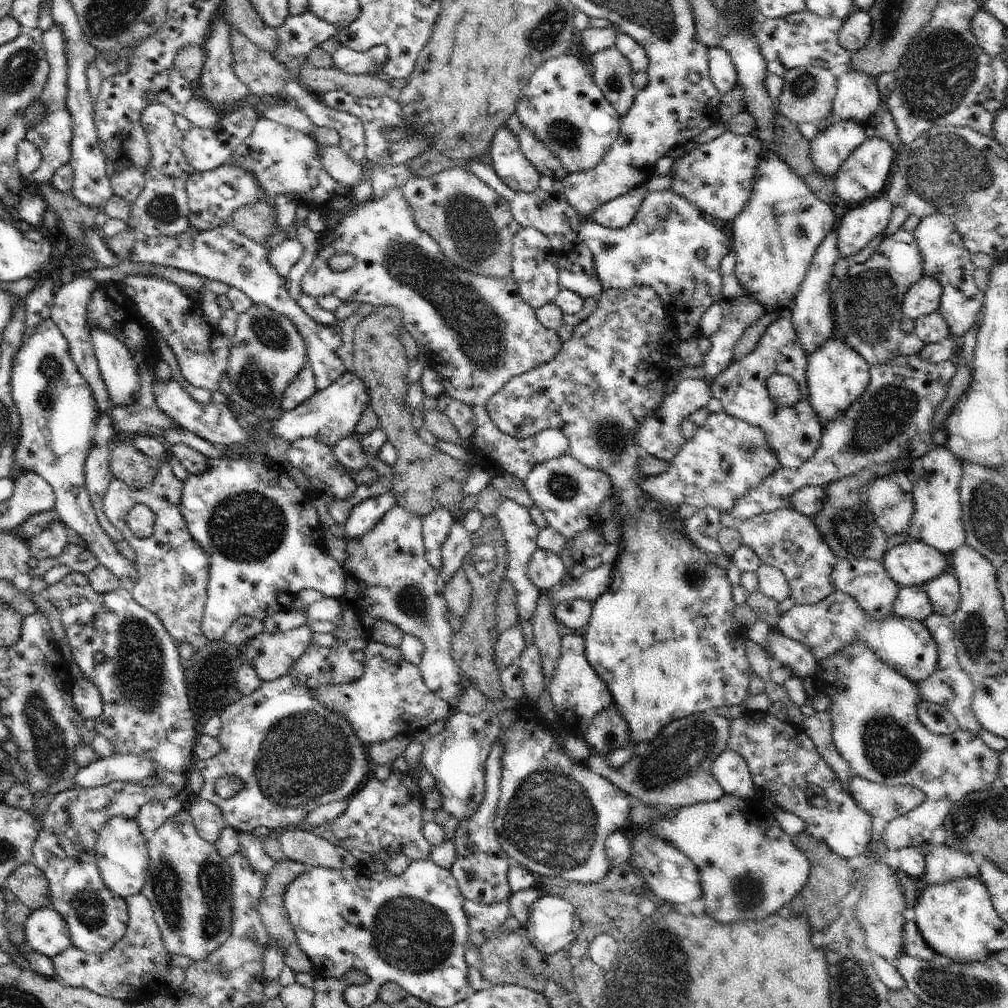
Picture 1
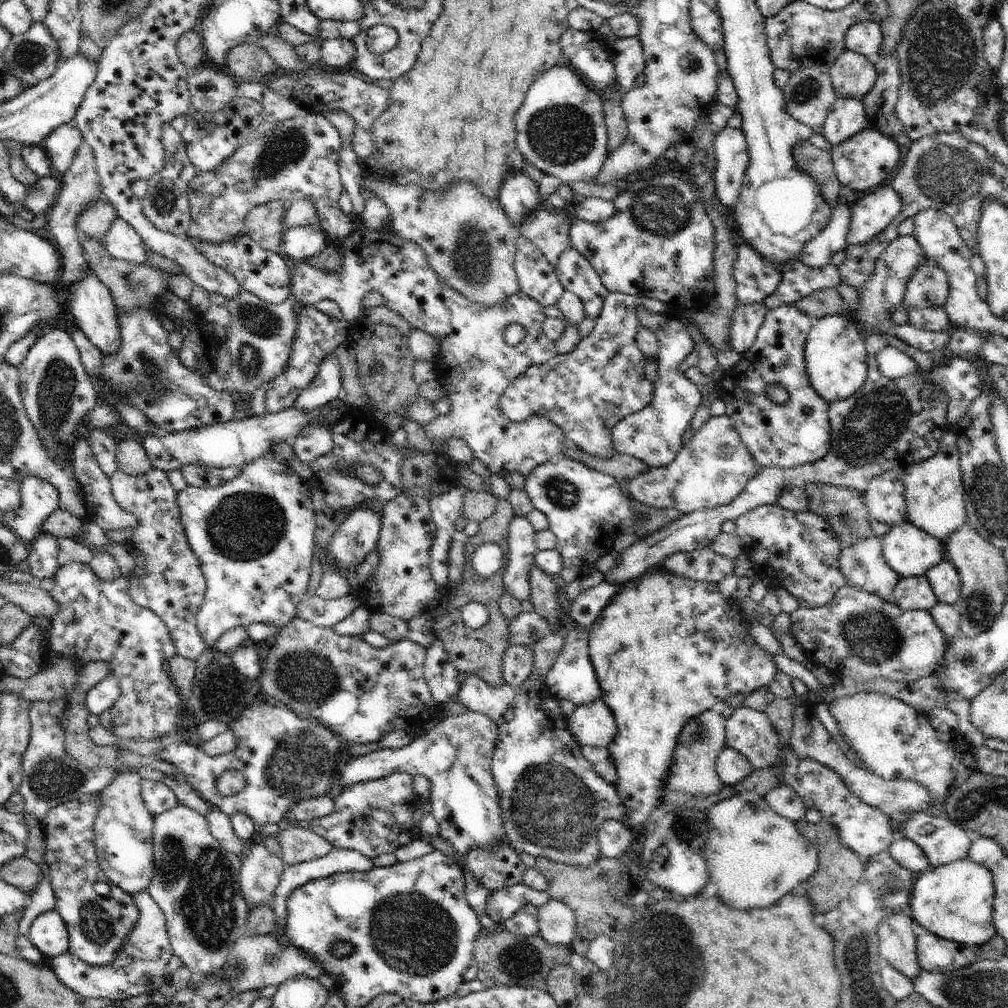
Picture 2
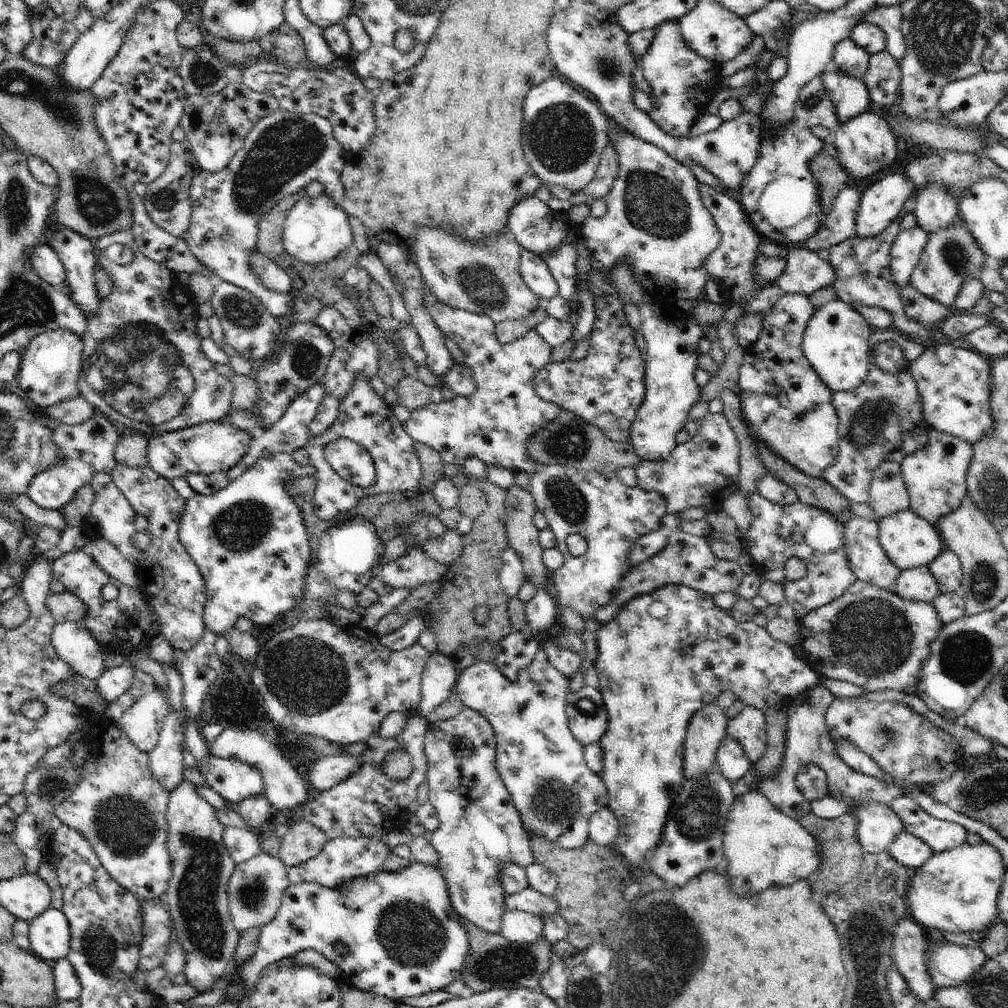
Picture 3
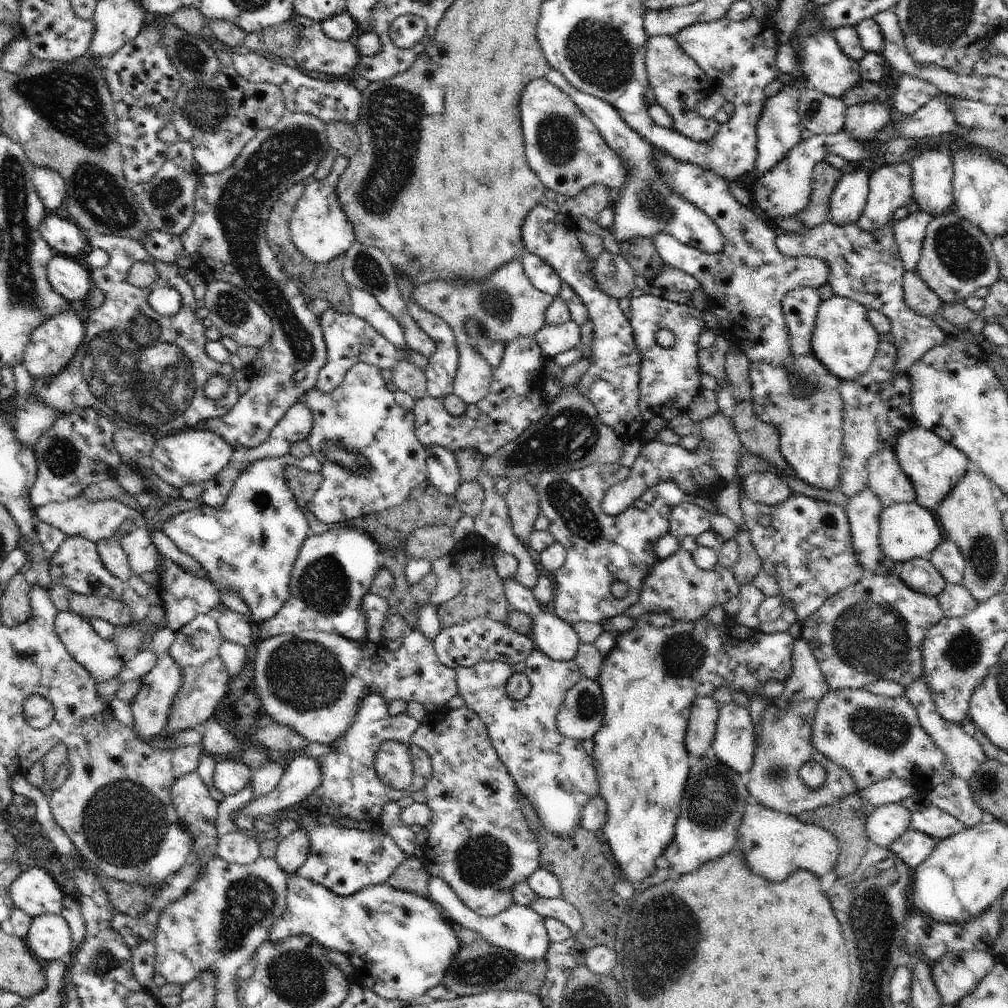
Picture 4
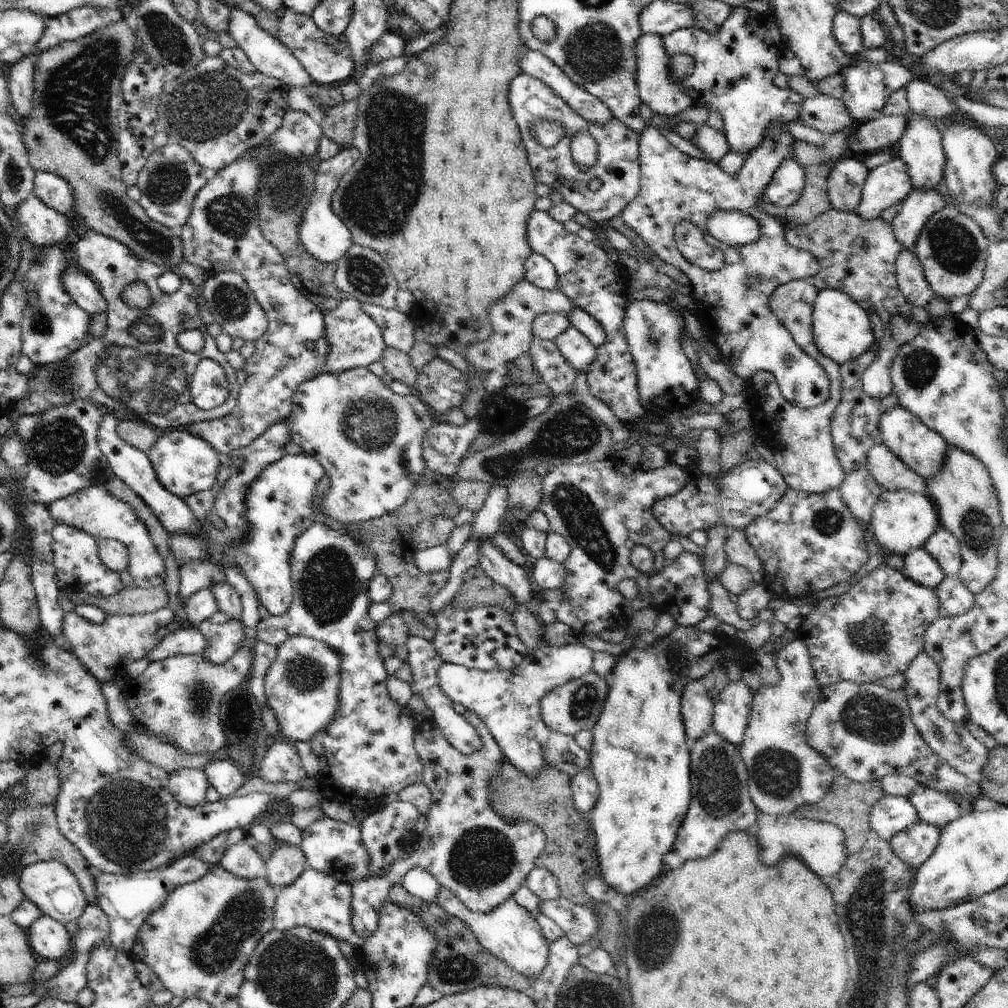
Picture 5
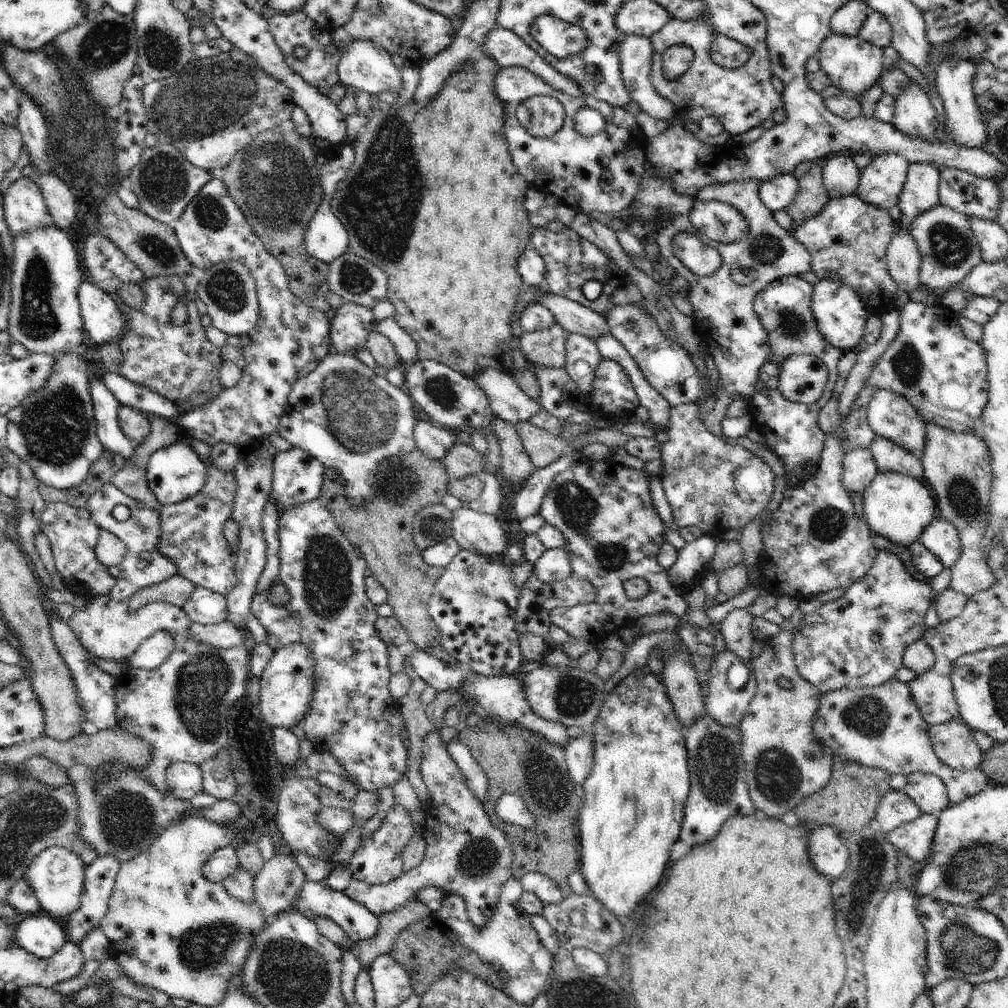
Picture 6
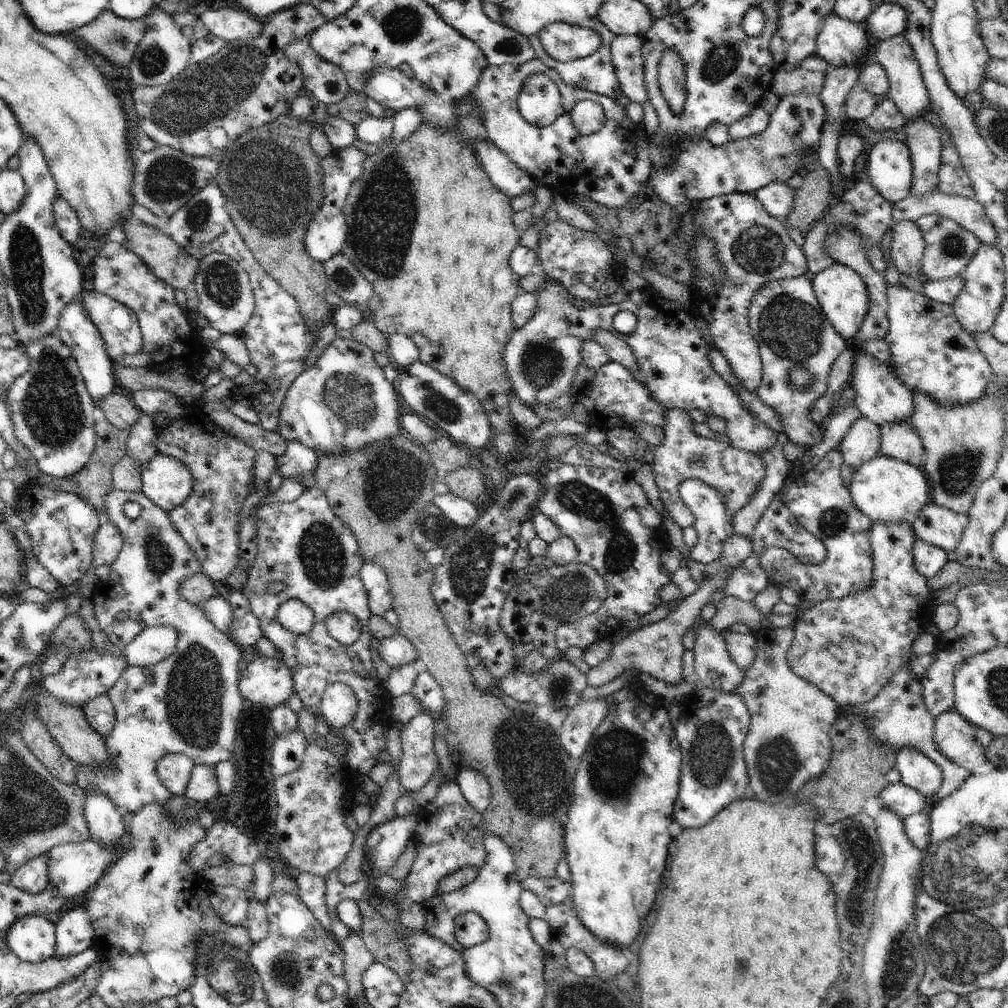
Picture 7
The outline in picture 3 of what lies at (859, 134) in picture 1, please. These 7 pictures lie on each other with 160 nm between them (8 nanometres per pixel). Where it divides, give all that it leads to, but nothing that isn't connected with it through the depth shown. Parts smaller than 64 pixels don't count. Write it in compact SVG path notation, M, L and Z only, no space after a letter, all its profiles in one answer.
M832 65L820 75L823 76L824 86L834 103L840 125L869 110L871 100L862 79L852 78Z

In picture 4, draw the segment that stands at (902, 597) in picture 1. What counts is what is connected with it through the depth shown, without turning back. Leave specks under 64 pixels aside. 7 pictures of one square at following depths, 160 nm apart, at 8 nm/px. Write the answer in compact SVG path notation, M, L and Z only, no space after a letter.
M915 558L903 563L899 577L914 592L933 597L937 597L938 593L947 585L929 559Z

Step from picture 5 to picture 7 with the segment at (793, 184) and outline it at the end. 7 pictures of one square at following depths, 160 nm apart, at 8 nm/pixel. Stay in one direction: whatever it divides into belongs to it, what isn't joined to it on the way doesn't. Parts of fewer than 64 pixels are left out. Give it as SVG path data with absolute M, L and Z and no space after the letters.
M774 181L754 193L770 216L786 220L795 195L795 189L788 183Z

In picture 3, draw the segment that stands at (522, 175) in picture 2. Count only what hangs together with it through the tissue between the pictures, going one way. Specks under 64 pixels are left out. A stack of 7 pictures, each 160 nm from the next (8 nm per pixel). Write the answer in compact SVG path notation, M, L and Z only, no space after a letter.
M534 194L522 198L508 211L506 230L524 249L553 253L570 236L561 221L562 213L550 209Z

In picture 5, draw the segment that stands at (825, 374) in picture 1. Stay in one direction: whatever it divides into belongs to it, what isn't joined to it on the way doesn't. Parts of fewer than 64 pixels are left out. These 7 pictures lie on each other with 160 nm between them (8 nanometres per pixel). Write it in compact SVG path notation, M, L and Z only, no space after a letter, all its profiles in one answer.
M828 288L821 290L815 300L812 318L818 350L840 366L860 358L876 342L868 312L845 292Z

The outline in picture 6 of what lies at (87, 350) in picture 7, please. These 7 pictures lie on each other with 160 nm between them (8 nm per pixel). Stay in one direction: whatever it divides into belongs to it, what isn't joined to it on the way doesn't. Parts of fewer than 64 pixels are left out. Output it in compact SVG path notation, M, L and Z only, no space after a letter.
M92 376L89 383L97 437L107 451L119 454L125 462L129 461L140 444L132 441L122 432L118 418L121 404L99 378L100 376Z

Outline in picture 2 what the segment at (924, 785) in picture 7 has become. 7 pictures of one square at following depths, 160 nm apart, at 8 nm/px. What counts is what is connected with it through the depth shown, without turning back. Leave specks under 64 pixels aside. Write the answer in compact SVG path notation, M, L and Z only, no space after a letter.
M910 811L911 819L901 826L902 836L912 839L924 851L929 868L966 859L972 838L946 816L933 817L924 811Z

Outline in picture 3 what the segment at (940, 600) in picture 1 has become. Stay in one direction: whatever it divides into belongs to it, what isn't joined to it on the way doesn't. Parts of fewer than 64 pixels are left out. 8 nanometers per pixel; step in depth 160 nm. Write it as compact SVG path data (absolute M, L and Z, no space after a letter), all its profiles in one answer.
M943 549L928 567L942 593L959 592L963 572L960 559L956 554Z

